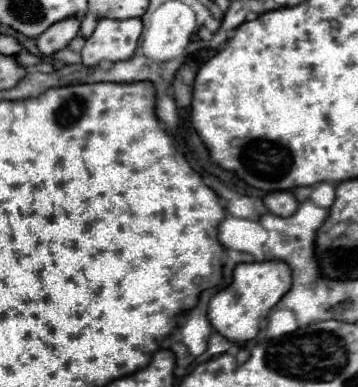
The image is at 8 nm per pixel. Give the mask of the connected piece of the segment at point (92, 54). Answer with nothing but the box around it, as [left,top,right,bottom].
[82,19,142,67]

